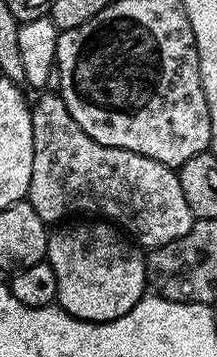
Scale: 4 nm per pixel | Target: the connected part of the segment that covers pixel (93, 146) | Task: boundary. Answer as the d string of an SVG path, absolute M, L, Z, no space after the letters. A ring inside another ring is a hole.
M43 91L34 98L31 105L33 119L33 179L29 179L29 191L26 200L31 202L33 211L41 215L48 223L59 221L62 217L71 217L74 213L87 213L92 209L100 213L100 218L114 223L124 234L130 235L144 250L150 251L165 243L173 243L173 239L181 239L191 230L197 218L189 211L189 202L181 191L178 172L165 163L157 163L157 159L149 159L145 155L137 155L133 151L125 151L117 147L105 147L97 143L69 115L69 107L65 107L63 98L55 91Z

